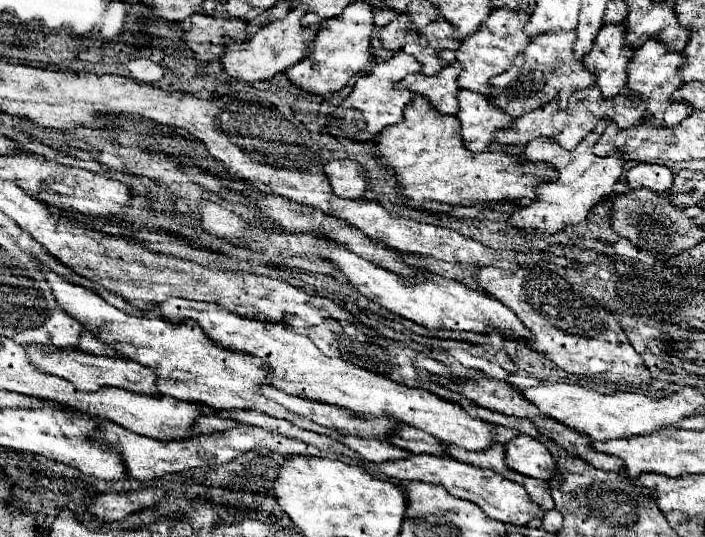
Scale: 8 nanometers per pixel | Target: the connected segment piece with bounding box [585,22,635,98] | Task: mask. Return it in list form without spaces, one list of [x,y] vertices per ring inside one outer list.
[[[623,22],[619,26],[603,26],[595,38],[593,50],[585,58],[585,66],[597,74],[597,86],[605,98],[621,94],[627,86],[627,66],[635,50],[623,46]]]

